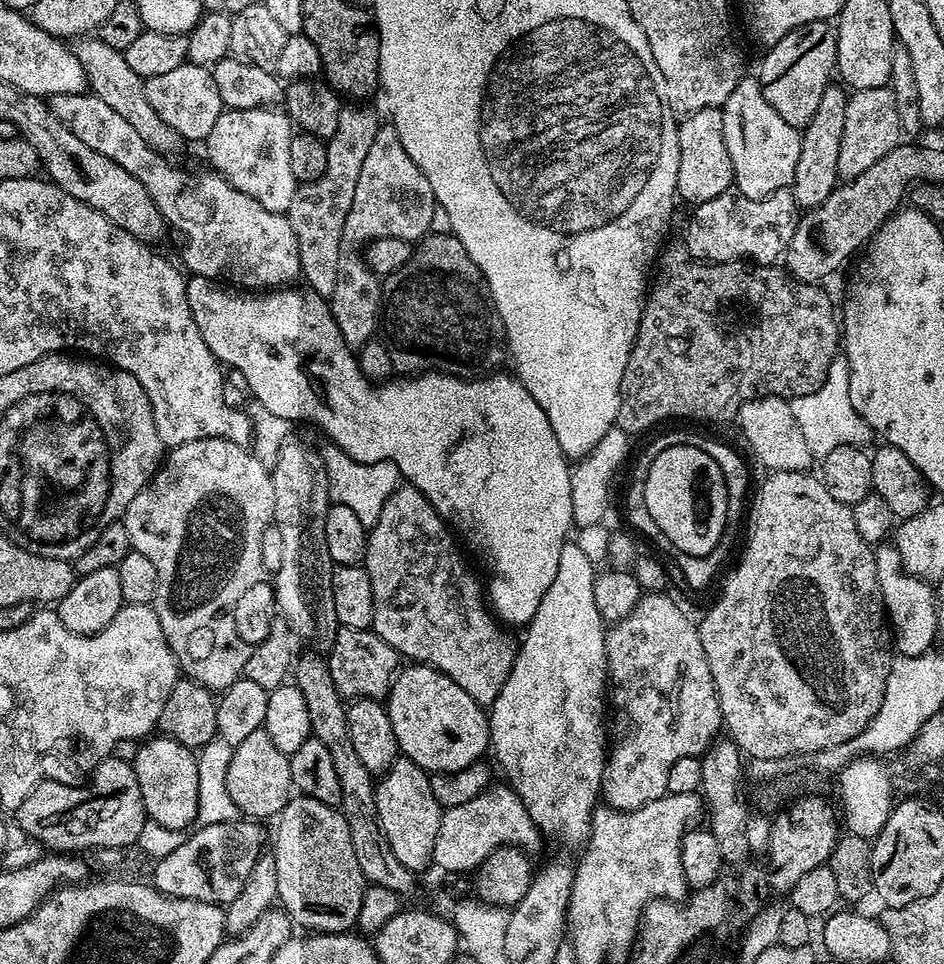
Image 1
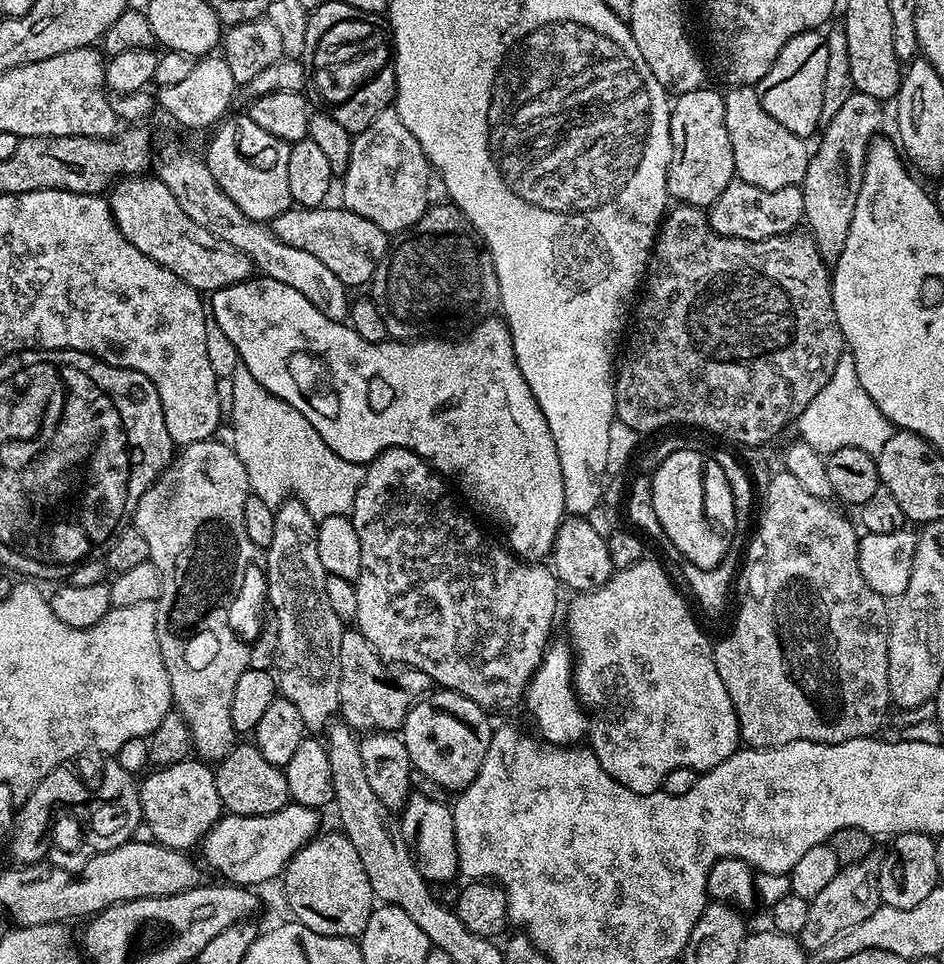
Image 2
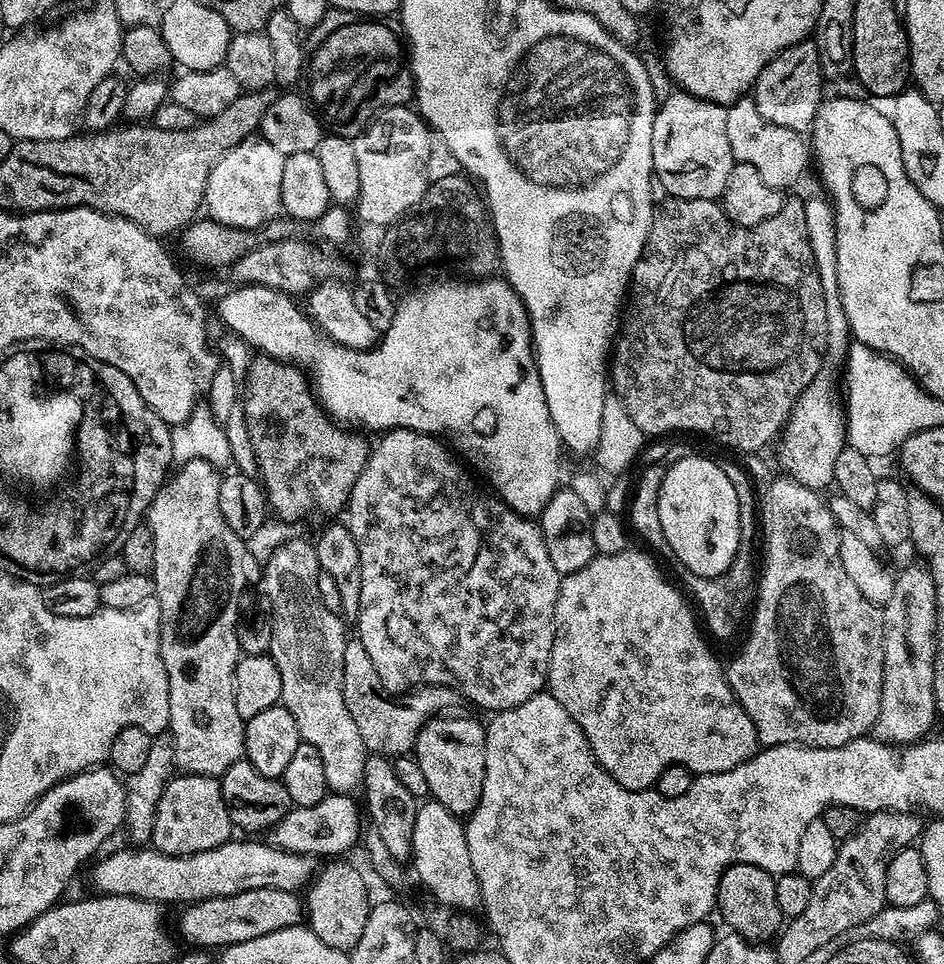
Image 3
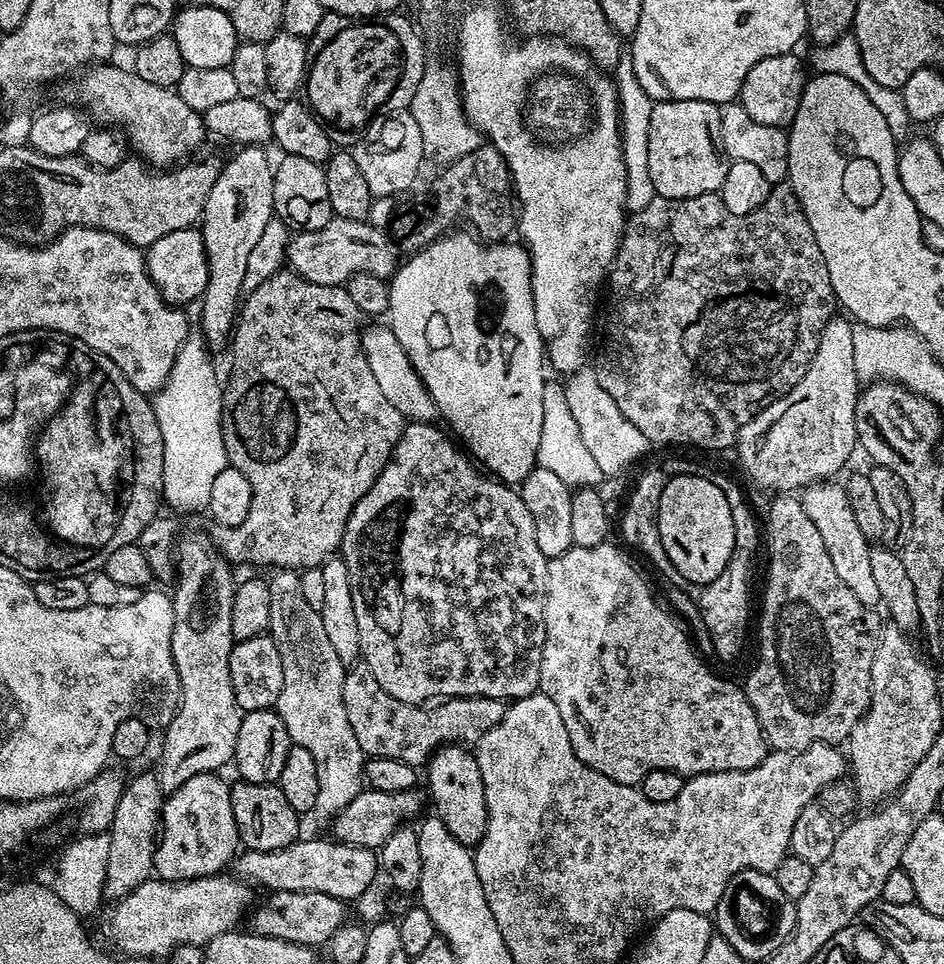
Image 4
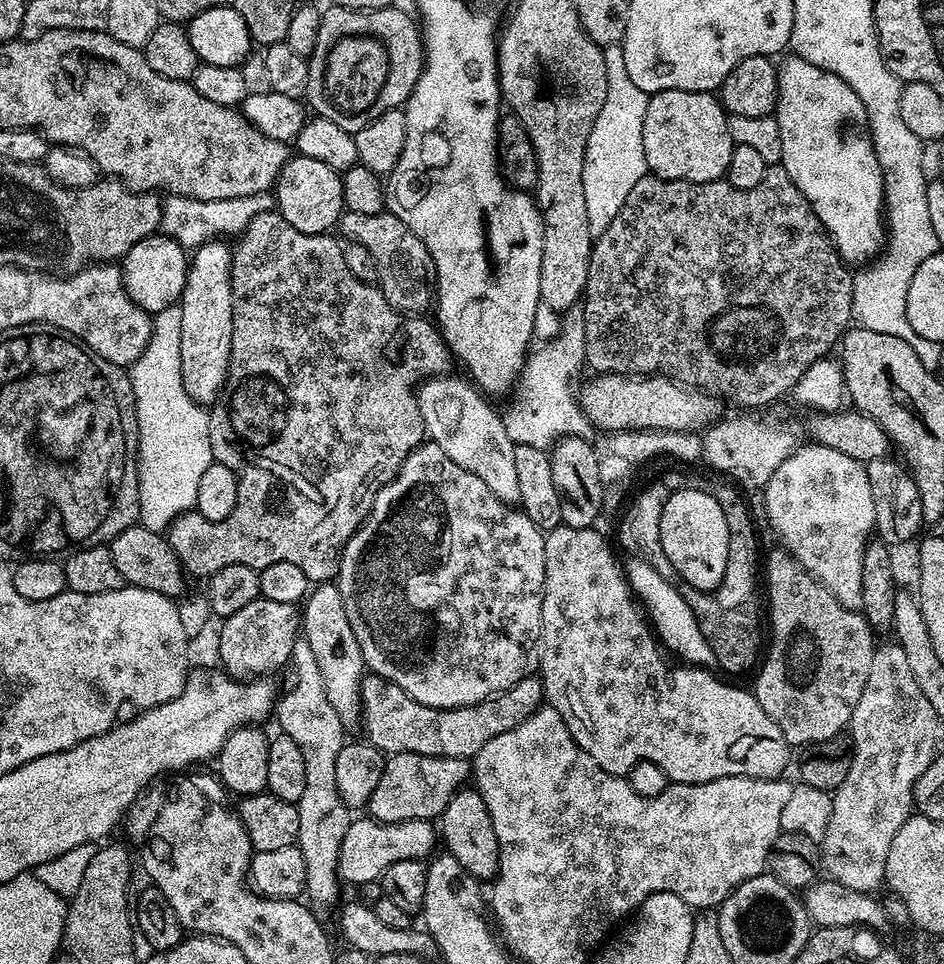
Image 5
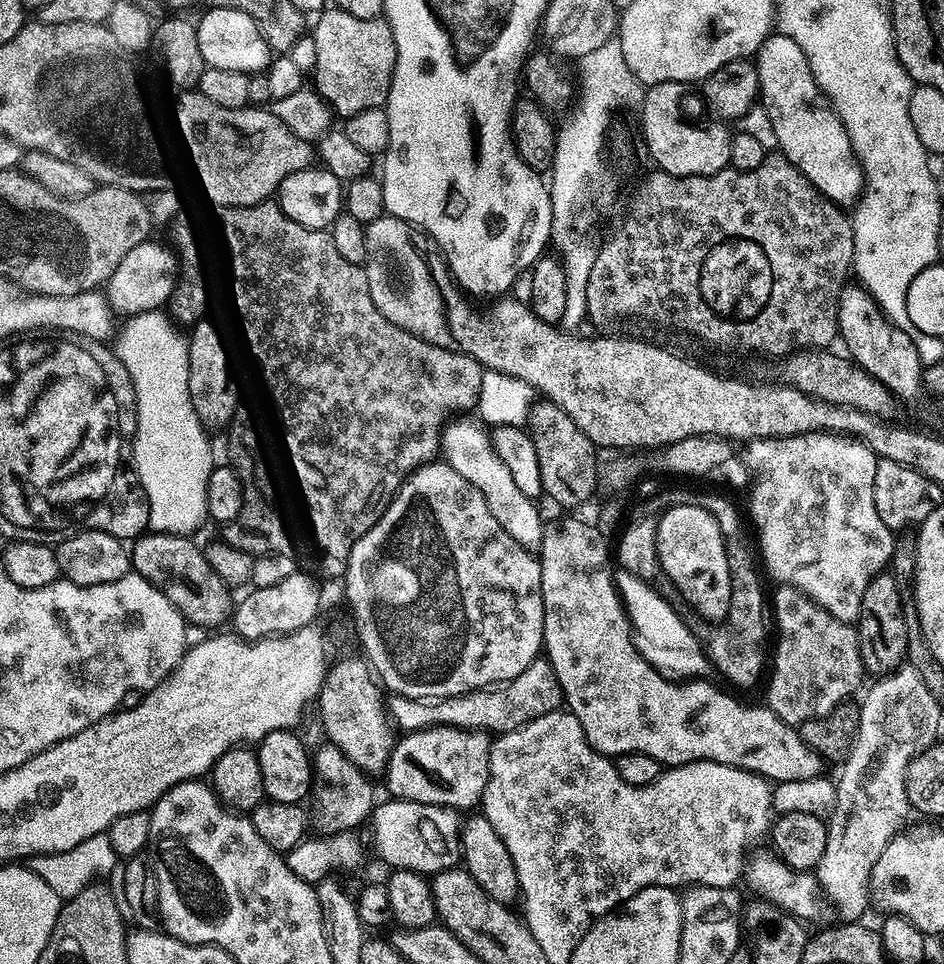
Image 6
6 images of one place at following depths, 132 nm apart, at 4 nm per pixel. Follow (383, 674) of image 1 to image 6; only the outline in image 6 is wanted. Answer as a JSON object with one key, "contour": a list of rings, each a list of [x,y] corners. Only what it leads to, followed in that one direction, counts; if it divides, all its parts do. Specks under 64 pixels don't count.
{"contour":[[[537,658],[530,662],[530,666],[526,666],[526,670],[522,670],[522,674],[518,674],[518,678],[495,686],[479,688],[441,700],[415,700],[409,696],[393,695],[387,701],[386,707],[393,725],[404,734],[441,726],[499,734],[513,732],[524,724],[534,722],[534,718],[561,711],[563,704],[564,692],[560,689],[552,663],[546,658]]]}

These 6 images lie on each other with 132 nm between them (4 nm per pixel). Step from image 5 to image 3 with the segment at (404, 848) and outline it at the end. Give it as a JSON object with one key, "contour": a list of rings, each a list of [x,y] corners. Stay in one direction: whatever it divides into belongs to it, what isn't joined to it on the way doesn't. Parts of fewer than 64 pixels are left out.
{"contour":[[[229,838],[222,846],[189,856],[168,856],[148,846],[139,850],[132,846],[112,850],[105,860],[95,861],[92,884],[97,893],[105,896],[133,896],[139,900],[155,900],[161,906],[187,906],[198,900],[233,896],[259,888],[299,893],[317,871],[317,861],[311,856],[288,852],[268,842],[259,844],[256,838],[236,839]]]}

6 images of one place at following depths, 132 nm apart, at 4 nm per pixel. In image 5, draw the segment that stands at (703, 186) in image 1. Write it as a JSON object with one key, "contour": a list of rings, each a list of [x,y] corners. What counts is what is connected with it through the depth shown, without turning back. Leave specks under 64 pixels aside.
{"contour":[[[688,86],[664,87],[668,88],[649,95],[646,118],[642,118],[642,150],[646,150],[649,173],[663,180],[689,180],[691,184],[721,179],[728,171],[734,147],[728,129],[729,113],[713,93],[697,92]]]}

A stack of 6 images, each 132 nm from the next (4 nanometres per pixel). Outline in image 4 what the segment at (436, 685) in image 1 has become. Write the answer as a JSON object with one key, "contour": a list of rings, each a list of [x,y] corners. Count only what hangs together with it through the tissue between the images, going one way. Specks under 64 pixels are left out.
{"contour":[[[449,744],[438,749],[426,765],[428,771],[428,792],[432,795],[435,815],[458,838],[458,842],[469,846],[480,843],[486,834],[488,811],[486,790],[482,786],[482,772],[478,770],[475,755],[467,747]]]}

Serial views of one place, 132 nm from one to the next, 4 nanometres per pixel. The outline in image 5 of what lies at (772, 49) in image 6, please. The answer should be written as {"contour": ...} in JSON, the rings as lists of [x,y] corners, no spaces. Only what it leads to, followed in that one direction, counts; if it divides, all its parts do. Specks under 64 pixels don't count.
{"contour":[[[792,54],[789,57],[789,60],[779,61],[778,64],[778,94],[780,97],[776,100],[774,115],[778,122],[778,130],[782,130],[780,164],[786,170],[786,174],[790,174],[794,186],[798,186],[798,190],[802,190],[802,194],[812,204],[814,214],[818,214],[818,218],[822,222],[824,229],[832,235],[832,240],[836,244],[836,248],[840,251],[840,257],[852,266],[867,265],[870,258],[875,257],[885,243],[886,213],[884,210],[884,171],[878,162],[878,154],[872,145],[872,137],[866,134],[868,126],[866,106],[862,102],[862,98],[858,98],[858,94],[854,92],[851,86],[844,82],[842,78],[838,78],[838,74],[830,74],[826,70],[822,70],[818,66],[806,62],[801,56]]]}

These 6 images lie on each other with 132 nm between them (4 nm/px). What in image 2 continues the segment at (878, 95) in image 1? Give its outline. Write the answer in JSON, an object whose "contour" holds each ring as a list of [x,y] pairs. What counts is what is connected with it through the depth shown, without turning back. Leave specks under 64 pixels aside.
{"contour":[[[853,91],[834,118],[825,123],[818,148],[808,159],[806,178],[800,186],[803,190],[804,222],[825,261],[833,261],[845,245],[864,177],[868,147],[882,124],[882,108],[881,101]]]}

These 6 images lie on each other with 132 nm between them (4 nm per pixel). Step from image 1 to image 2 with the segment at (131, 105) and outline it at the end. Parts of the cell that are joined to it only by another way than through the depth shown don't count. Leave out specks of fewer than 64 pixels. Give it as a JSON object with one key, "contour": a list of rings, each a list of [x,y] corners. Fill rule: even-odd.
{"contour":[[[164,144],[158,148],[158,164],[160,160],[160,172],[158,178],[178,198],[182,210],[203,226],[210,230],[214,238],[222,238],[222,242],[230,242],[230,246],[238,246],[250,259],[253,265],[263,275],[274,278],[278,282],[286,282],[293,290],[298,290],[308,302],[318,306],[318,310],[331,320],[345,321],[349,315],[350,294],[348,287],[342,283],[338,276],[321,260],[308,254],[304,249],[288,246],[274,235],[267,223],[251,220],[214,182],[214,174],[210,174],[207,159],[195,156],[187,152],[180,144]],[[261,268],[261,269],[260,269]]]}

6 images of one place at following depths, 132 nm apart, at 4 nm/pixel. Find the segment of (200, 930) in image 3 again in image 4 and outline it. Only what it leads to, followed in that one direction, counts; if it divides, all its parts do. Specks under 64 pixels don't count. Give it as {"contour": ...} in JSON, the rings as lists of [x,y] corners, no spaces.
{"contour":[[[320,891],[272,892],[265,904],[260,904],[252,912],[251,931],[258,936],[269,936],[275,940],[287,940],[291,944],[303,946],[324,946],[346,922],[347,905],[332,895]]]}

